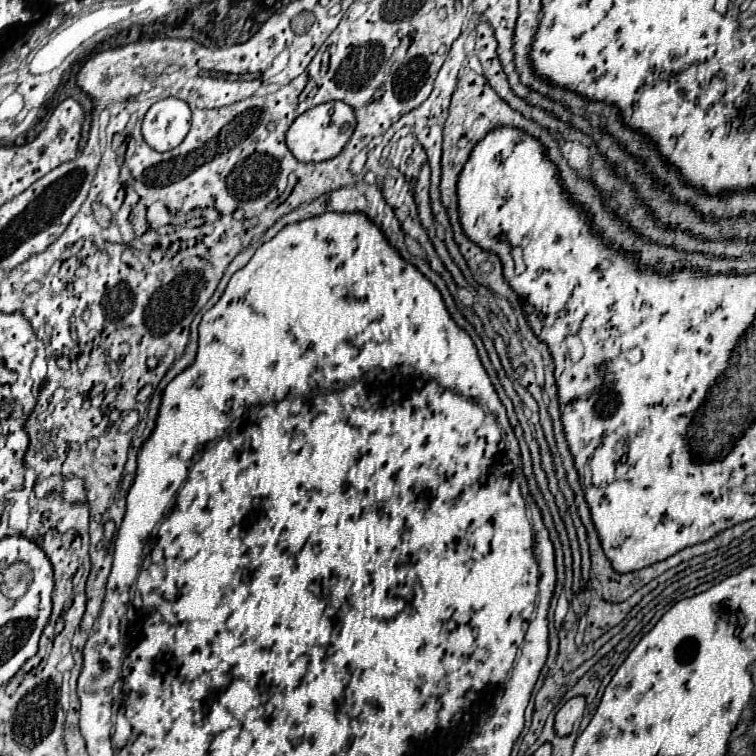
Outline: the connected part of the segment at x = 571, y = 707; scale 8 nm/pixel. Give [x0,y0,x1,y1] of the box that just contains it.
[554,696,584,736]

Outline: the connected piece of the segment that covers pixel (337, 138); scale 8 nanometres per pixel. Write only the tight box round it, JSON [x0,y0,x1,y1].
[286,102,356,162]

